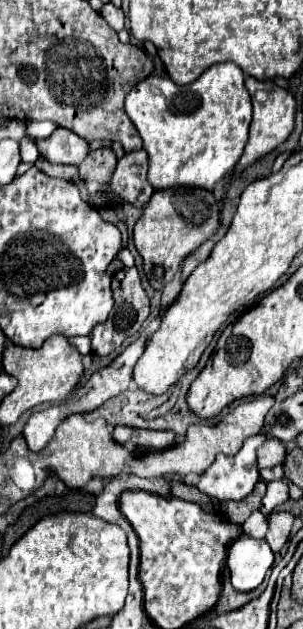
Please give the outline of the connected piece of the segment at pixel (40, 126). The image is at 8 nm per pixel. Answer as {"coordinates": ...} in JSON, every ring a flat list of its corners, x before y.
{"coordinates":[[33,121,33,123,27,123,27,139,31,141,37,141,37,139,45,139,49,137,59,125,51,123,51,121]]}

